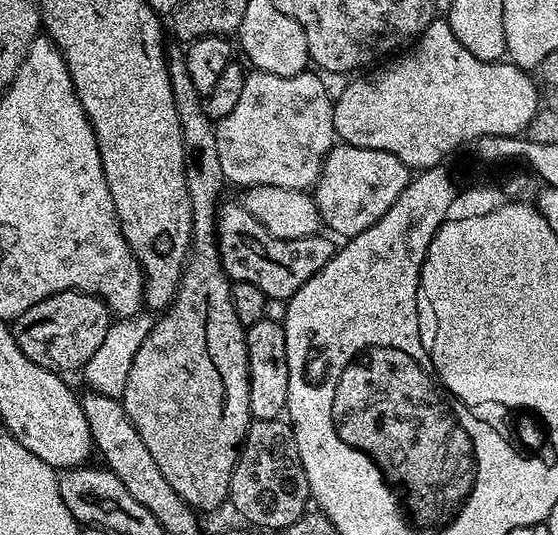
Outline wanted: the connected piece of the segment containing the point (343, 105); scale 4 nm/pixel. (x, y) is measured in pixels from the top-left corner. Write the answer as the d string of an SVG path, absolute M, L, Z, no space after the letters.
M445 18L434 19L422 35L413 41L412 47L414 49L411 52L398 54L403 56L395 55L391 64L383 63L378 66L383 68L375 67L370 70L375 72L367 71L362 74L367 76L354 78L359 80L352 81L336 96L334 135L341 143L357 148L384 150L400 158L400 162L404 162L411 170L425 170L439 167L463 146L469 146L485 136L518 136L525 133L528 122L532 122L538 113L539 85L532 79L531 73L509 62L476 58L476 54L464 50L464 46L456 42L456 34L452 34Z

